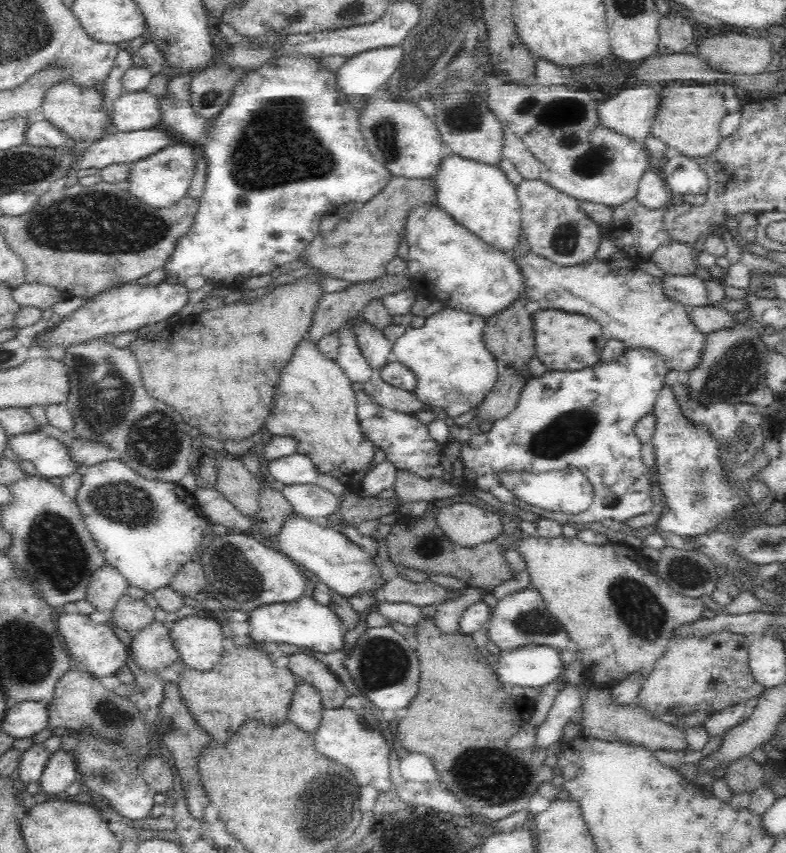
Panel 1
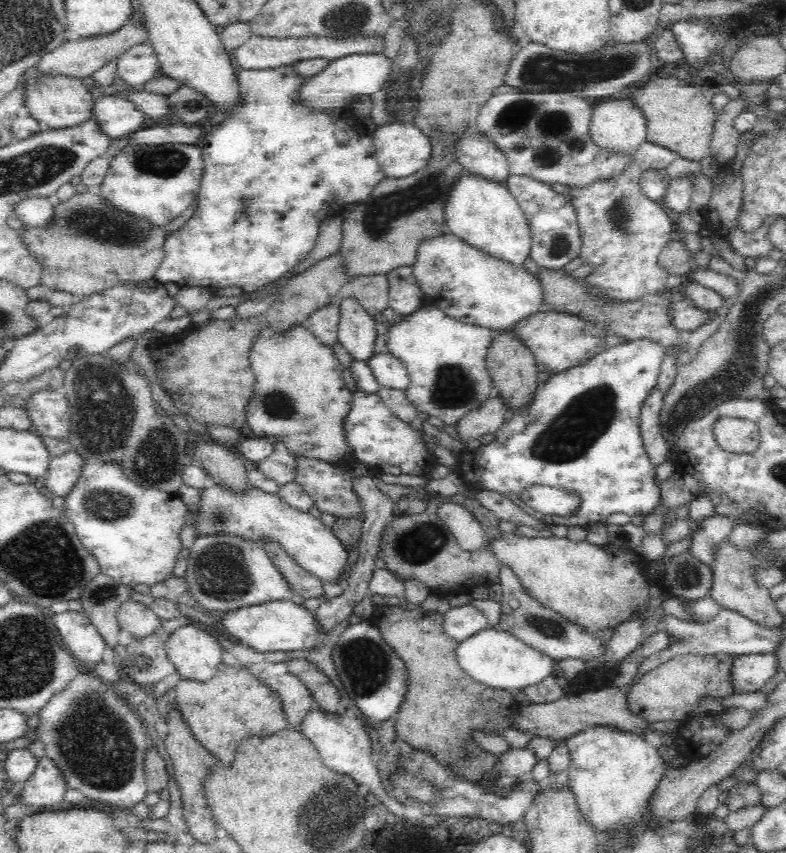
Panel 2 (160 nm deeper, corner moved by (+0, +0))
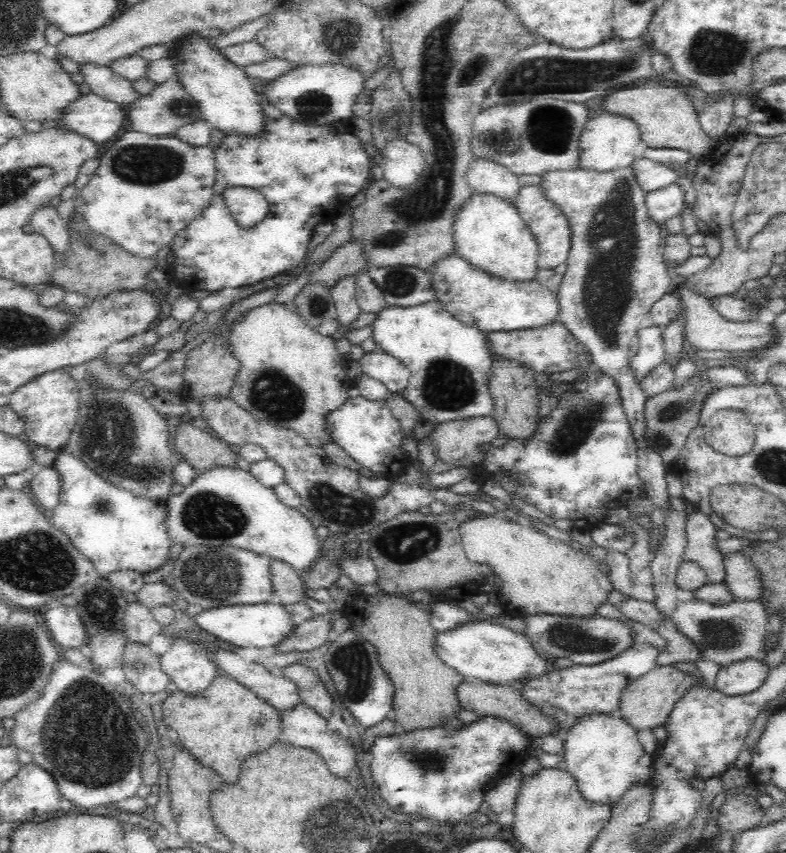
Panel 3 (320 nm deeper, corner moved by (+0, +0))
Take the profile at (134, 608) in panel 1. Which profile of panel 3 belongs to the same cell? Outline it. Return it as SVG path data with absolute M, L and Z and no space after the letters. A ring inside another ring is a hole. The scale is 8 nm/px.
M138 602L127 604L123 618L125 638L129 643L148 645L162 626L152 617L150 609Z

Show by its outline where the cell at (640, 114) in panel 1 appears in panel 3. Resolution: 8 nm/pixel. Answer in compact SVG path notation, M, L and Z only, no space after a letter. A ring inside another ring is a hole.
M604 111L593 120L587 119L585 128L578 142L578 168L608 172L617 168L628 168L641 149L641 137L634 121Z

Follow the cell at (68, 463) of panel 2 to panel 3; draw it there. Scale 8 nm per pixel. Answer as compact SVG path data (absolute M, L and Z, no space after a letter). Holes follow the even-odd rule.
M50 465L36 468L35 476L27 484L26 489L37 504L42 504L45 510L53 511L59 503L60 478L55 467Z

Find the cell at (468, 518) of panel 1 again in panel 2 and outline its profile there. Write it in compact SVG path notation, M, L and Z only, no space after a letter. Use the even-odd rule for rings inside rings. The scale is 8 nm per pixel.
M445 503L438 507L437 513L464 551L476 552L488 549L498 559L500 568L510 568L512 573L516 575L516 579L520 581L520 585L524 587L524 591L532 597L532 600L536 600L545 608L558 612L570 622L579 624L590 634L616 630L616 627L609 628L606 626L611 624L619 625L622 620L626 620L633 615L642 615L642 618L646 617L646 612L648 612L646 609L648 602L650 602L650 597L648 597L649 588L646 587L646 581L644 581L644 572L642 572L642 568L638 564L630 561L630 559L626 560L624 553L616 548L597 546L586 543L586 541L568 540L565 536L534 537L528 536L528 534L526 536L525 533L520 536L514 535L511 538L501 536L500 538L491 538L485 532L481 522L478 519L474 519L472 513L465 506Z

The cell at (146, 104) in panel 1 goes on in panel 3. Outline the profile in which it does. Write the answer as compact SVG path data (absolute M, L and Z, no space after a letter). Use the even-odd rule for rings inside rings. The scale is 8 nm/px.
M94 93L78 96L62 108L62 116L50 122L40 122L44 128L70 130L83 138L107 145L124 128L124 106Z

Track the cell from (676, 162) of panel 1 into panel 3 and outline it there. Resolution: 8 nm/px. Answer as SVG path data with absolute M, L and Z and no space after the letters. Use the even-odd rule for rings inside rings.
M677 183L669 184L658 190L650 190L644 194L648 217L663 226L669 218L679 216L684 208L684 190Z

